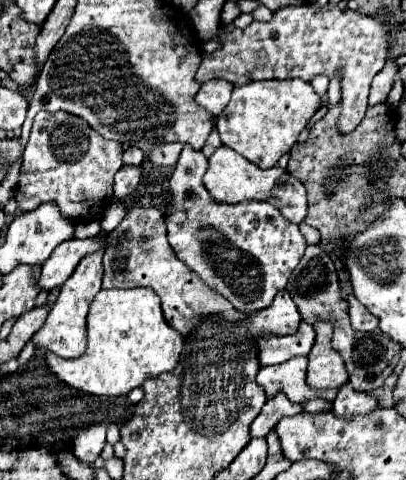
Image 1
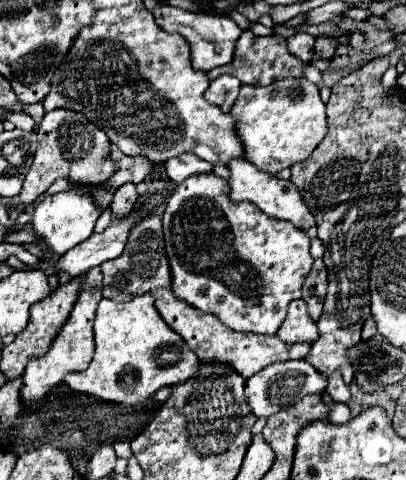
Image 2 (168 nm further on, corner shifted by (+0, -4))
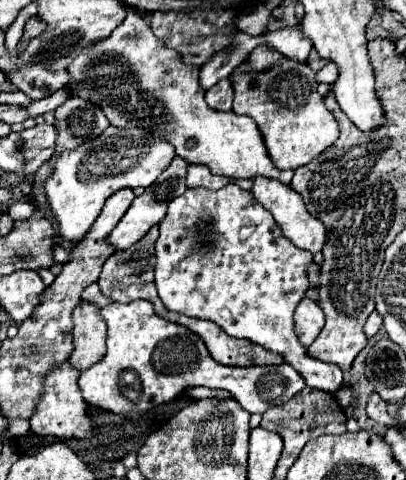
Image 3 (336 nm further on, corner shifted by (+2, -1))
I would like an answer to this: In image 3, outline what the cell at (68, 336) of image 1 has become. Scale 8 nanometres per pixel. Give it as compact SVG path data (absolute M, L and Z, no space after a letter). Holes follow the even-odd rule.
M69 362L61 364L55 368L51 374L45 378L45 392L39 400L39 406L35 414L31 416L31 430L39 436L55 436L55 438L79 438L79 440L89 440L93 436L93 420L89 420L87 412L87 402L81 396L81 388L77 384L79 374Z

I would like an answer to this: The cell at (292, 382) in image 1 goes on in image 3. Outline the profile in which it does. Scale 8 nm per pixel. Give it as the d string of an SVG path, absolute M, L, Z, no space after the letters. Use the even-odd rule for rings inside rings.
M133 300L127 304L113 302L101 308L101 316L105 318L109 328L107 354L101 362L81 372L79 378L79 388L85 400L101 410L147 412L157 404L171 402L187 388L207 386L229 390L249 414L263 414L273 406L289 402L297 392L305 388L305 380L301 378L301 374L295 372L295 368L287 362L279 366L239 368L221 366L215 360L195 360L195 354L207 354L205 350L197 352L193 348L197 342L195 334L191 334L185 326L159 318L153 312L153 304L147 300Z

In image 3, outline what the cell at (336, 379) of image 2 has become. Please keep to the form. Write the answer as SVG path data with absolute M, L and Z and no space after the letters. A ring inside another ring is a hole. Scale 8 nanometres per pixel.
M235 182L221 190L191 188L183 198L183 208L177 208L175 200L171 202L165 220L159 224L159 238L155 242L155 286L165 308L177 314L211 320L233 338L261 344L263 348L285 356L285 362L301 372L307 386L335 394L343 382L341 368L311 358L293 332L293 312L309 288L305 270L313 262L313 256L309 256L307 250L295 248L295 244L283 236L271 212L257 204L253 194L239 188Z

